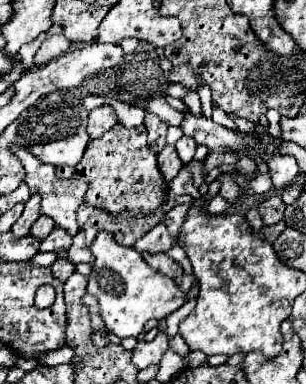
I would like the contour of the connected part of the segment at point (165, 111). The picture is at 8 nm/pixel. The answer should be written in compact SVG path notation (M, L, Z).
M152 98L150 102L148 102L148 108L146 108L148 112L152 112L152 114L156 114L156 116L160 116L166 124L170 124L170 126L180 126L180 122L184 120L184 112L178 112L178 110L174 110L166 100L160 100L160 98Z

